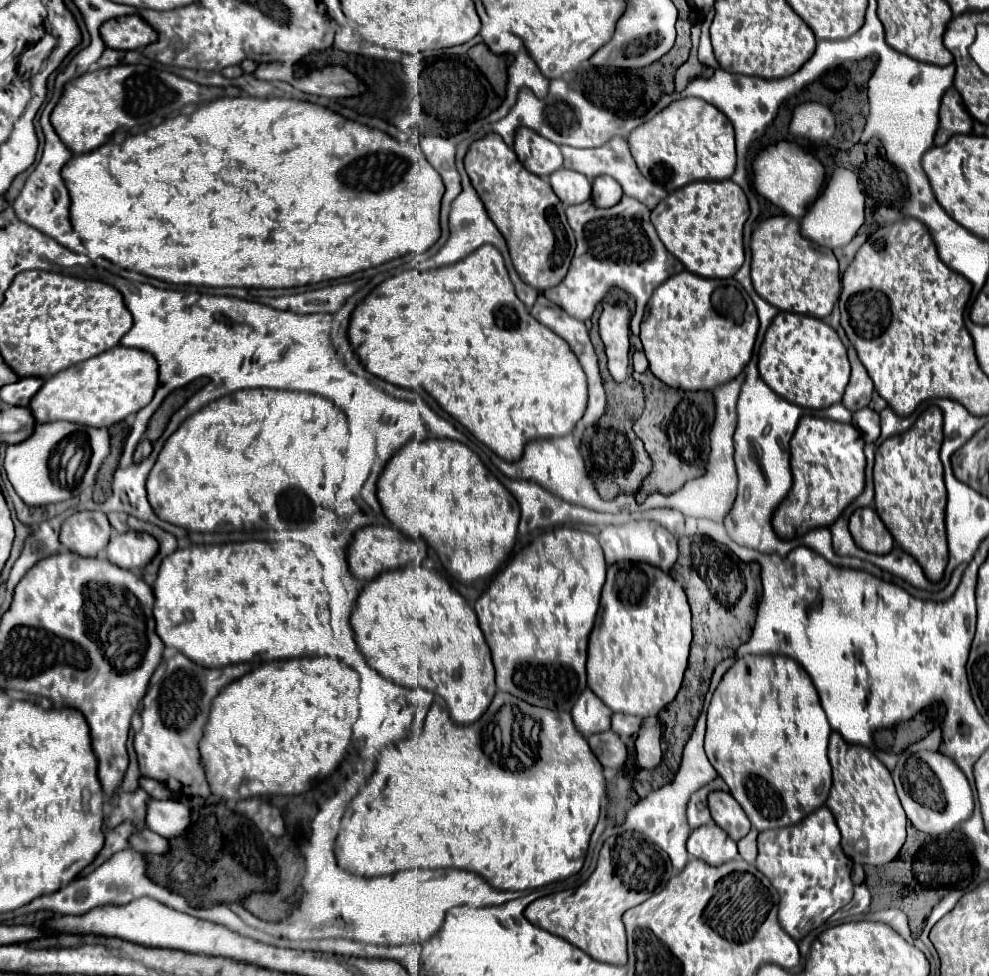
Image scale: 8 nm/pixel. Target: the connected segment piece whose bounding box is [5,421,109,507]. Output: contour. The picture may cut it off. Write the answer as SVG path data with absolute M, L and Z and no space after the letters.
M55 421L55 423L37 423L35 433L25 439L23 443L17 445L9 445L7 447L7 455L5 455L5 471L7 471L7 479L11 481L15 493L23 499L25 505L31 507L43 507L49 503L59 503L71 497L71 491L57 485L51 475L49 475L49 457L53 453L53 449L65 439L71 437L75 433L81 433L81 437L85 439L81 445L83 447L109 447L109 433L107 429L95 429L95 427L85 427L85 425L77 425L77 423L69 423L69 421Z

